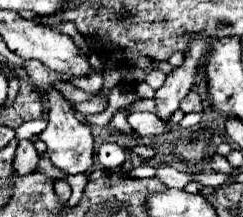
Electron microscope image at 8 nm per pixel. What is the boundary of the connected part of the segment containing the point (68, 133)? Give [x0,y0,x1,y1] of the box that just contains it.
[26,60,94,174]

